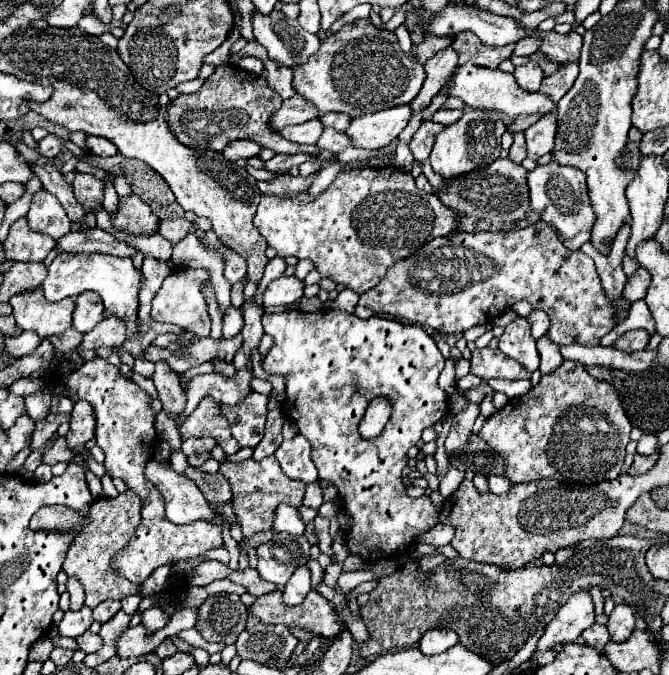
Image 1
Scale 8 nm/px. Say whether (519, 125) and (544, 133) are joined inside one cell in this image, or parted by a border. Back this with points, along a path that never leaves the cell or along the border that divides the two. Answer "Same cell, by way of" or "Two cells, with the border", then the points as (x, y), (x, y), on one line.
Two cells, with the border (523, 132), (524, 130), (530, 128), (532, 124), (538, 122), (538, 120), (540, 120), (540, 118), (543, 115)

